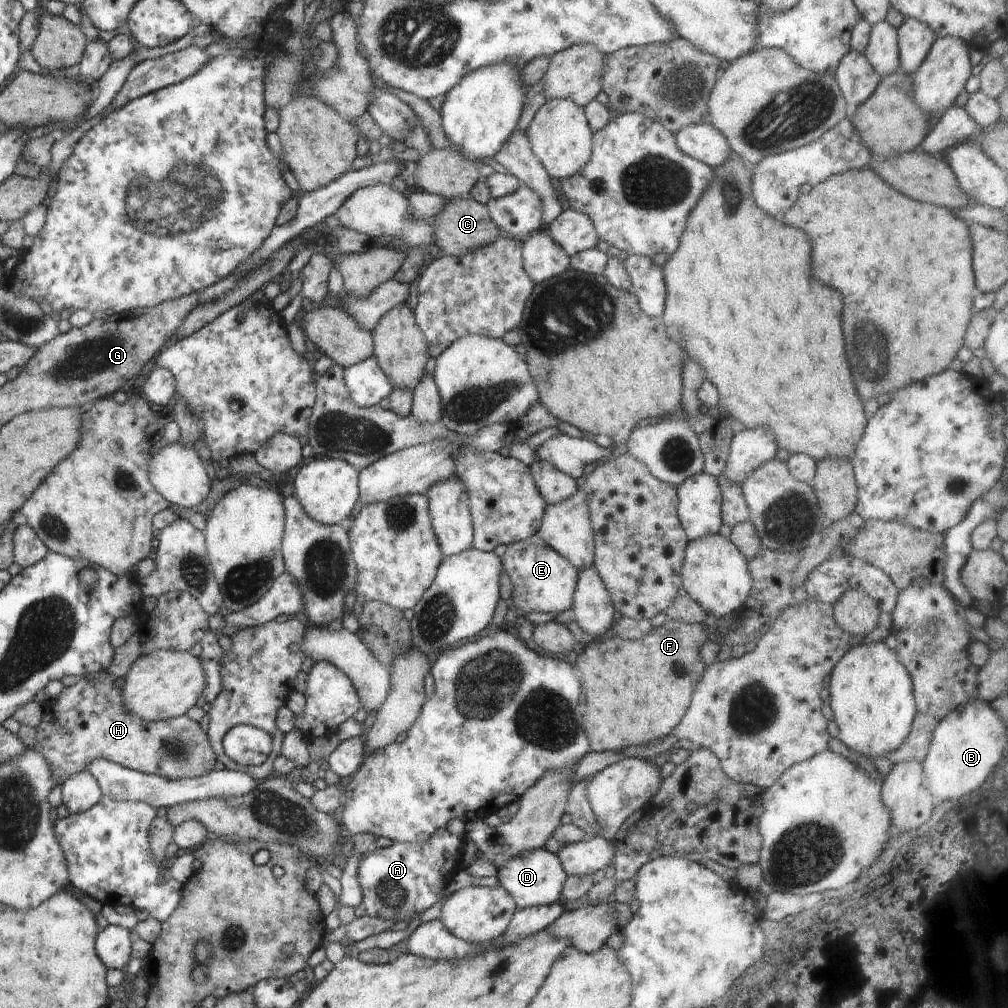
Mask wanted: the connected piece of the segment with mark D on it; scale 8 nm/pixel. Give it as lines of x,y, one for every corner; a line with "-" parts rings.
545,848
521,852
513,856
497,871
499,885
514,899
518,909
538,905
551,905
561,901
561,892
567,879
560,859

